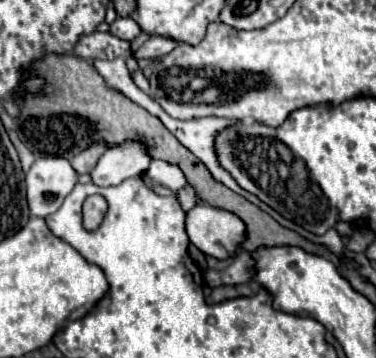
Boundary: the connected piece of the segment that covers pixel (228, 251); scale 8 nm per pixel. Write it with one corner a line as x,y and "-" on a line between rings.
195,205
187,213
185,229
189,241
205,255
219,261
231,257
235,249
241,247
241,237
245,237
245,223
225,209
213,209
211,205

